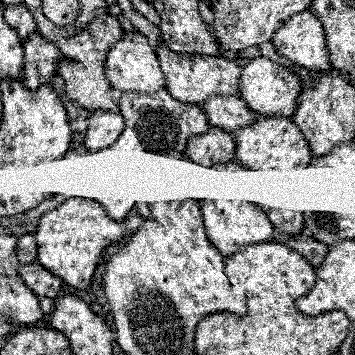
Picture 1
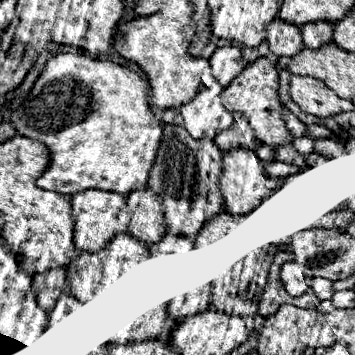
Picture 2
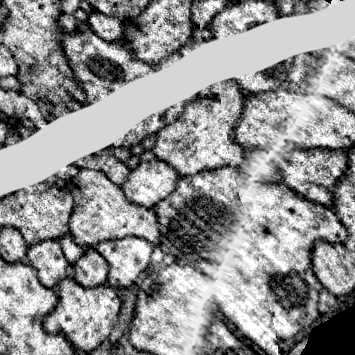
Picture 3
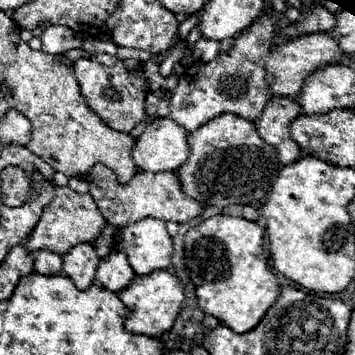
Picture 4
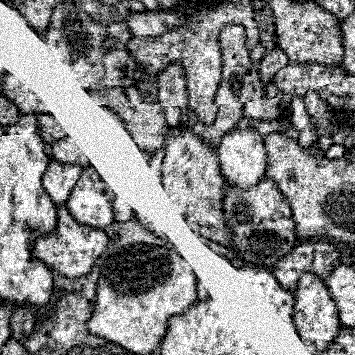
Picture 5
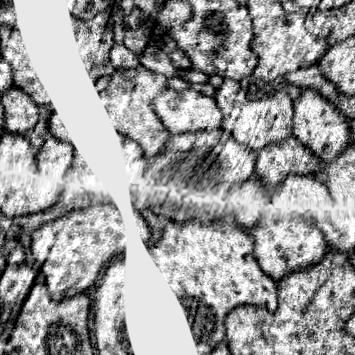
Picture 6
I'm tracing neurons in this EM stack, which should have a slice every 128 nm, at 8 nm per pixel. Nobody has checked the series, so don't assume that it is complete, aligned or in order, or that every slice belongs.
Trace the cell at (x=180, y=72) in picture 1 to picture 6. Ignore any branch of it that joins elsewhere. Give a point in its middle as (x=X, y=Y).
(x=256, y=123)

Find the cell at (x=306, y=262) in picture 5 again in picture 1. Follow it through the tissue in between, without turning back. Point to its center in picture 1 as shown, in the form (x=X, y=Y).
(x=217, y=146)

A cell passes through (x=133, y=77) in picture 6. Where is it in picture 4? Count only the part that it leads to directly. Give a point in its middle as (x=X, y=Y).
(x=159, y=194)

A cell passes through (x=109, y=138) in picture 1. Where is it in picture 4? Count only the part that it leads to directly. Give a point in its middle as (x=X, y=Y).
(x=114, y=272)

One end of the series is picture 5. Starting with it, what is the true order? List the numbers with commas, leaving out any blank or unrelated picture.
5, 4, 3, 6, 2, 1

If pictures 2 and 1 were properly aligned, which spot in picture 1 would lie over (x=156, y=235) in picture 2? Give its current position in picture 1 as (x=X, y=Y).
(x=229, y=148)

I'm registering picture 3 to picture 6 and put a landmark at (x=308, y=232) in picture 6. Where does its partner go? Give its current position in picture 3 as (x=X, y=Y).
(x=302, y=145)

